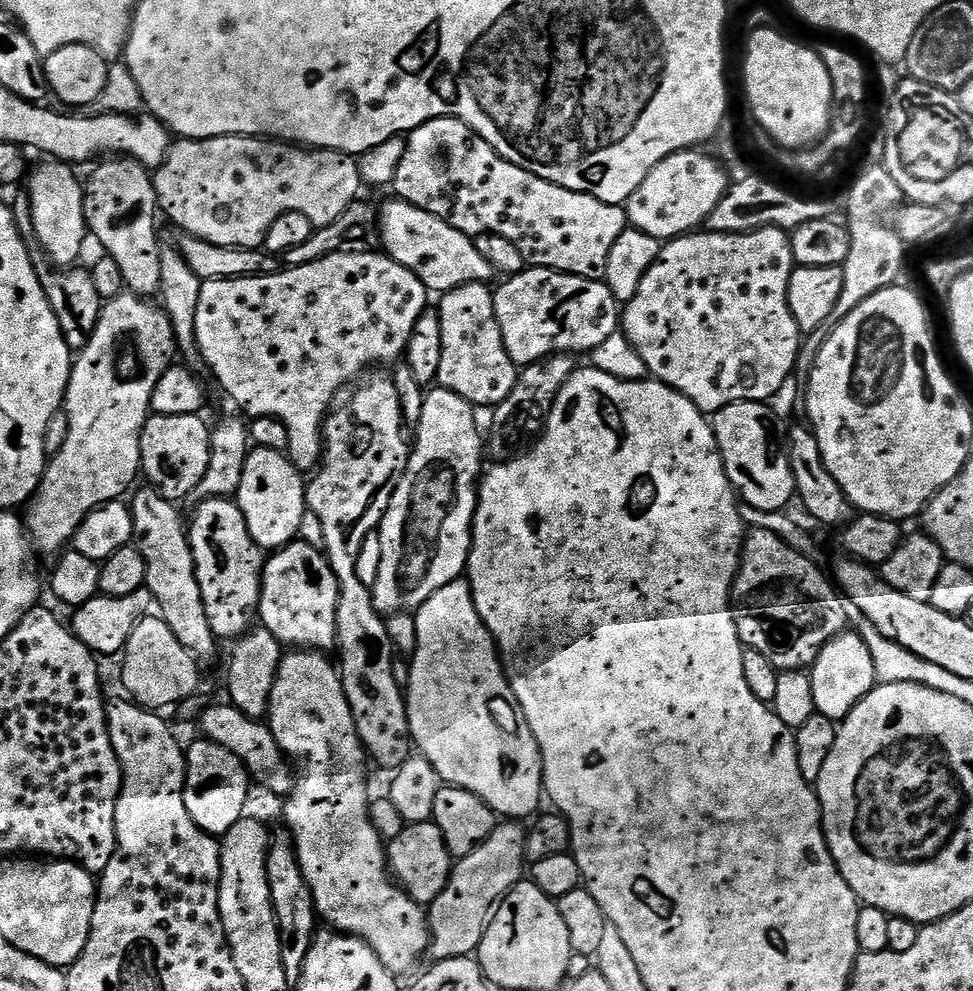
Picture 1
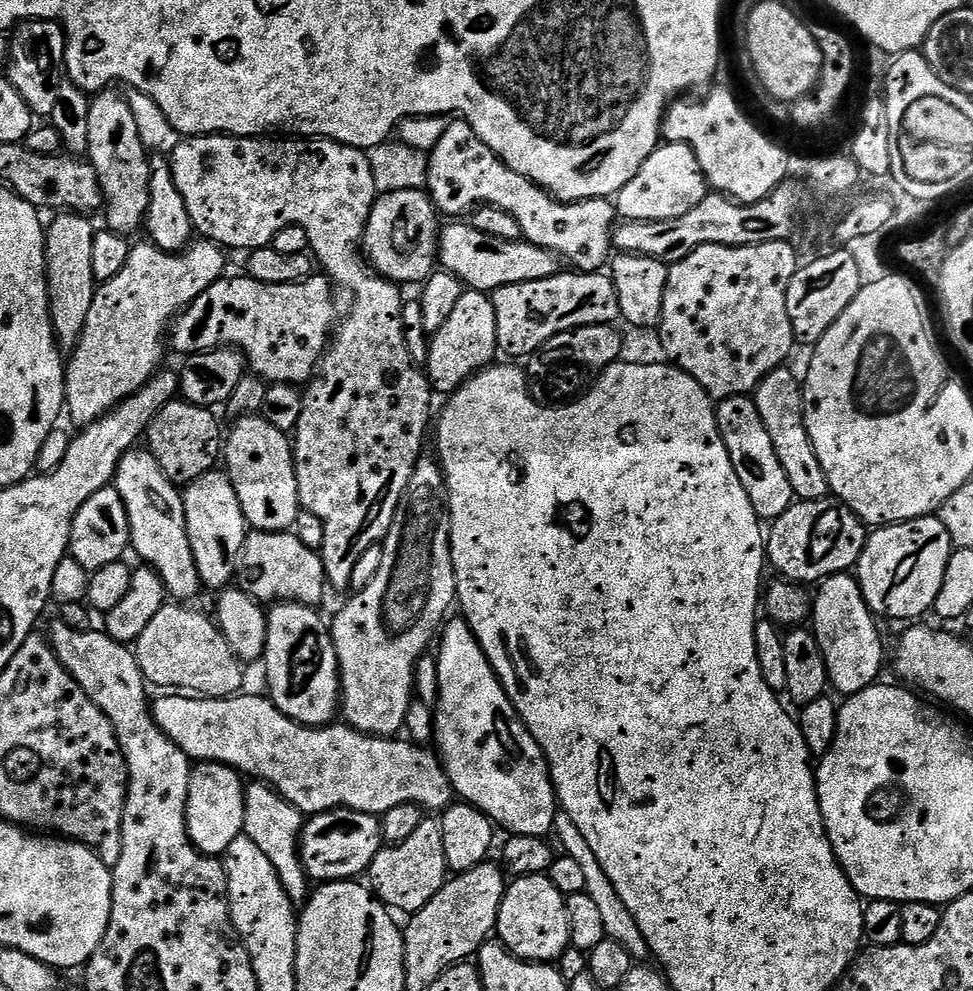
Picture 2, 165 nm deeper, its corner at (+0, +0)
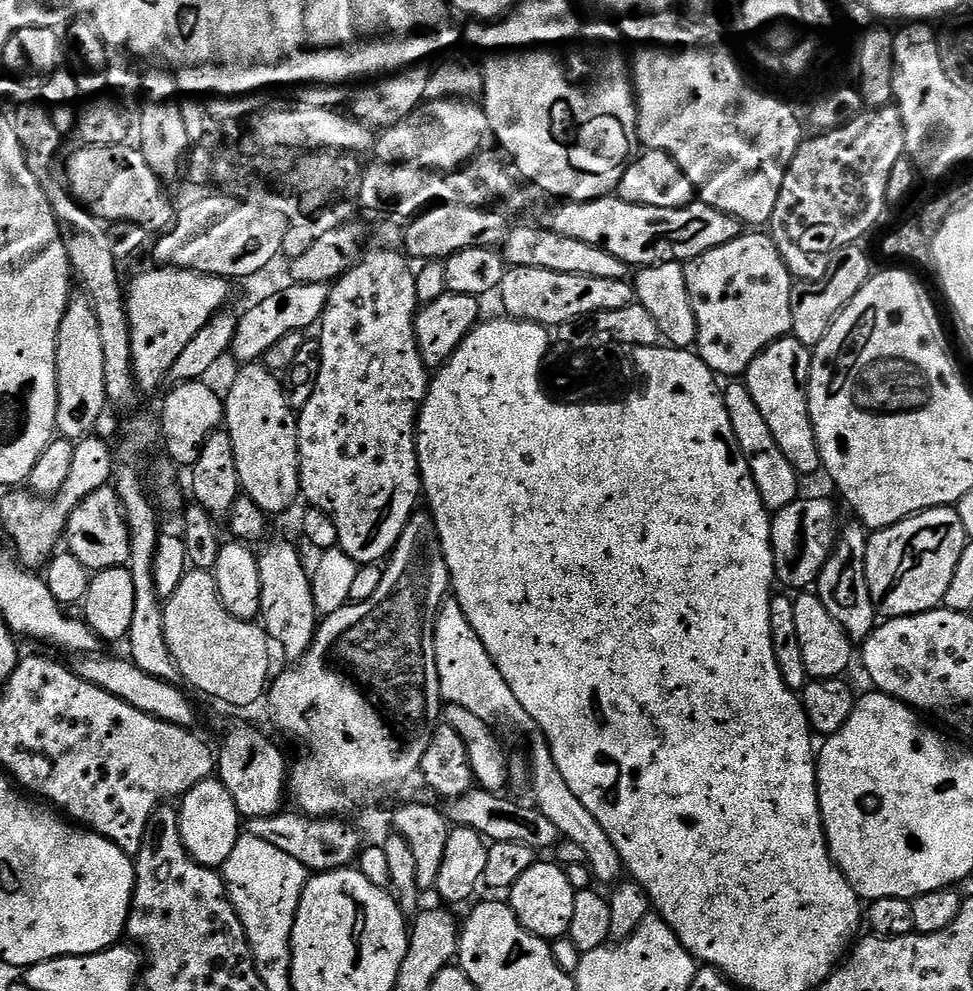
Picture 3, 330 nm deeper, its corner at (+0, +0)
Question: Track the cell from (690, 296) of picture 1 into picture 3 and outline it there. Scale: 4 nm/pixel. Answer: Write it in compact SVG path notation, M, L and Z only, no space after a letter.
M760 230L749 232L749 236L742 234L734 242L726 242L726 246L706 250L706 254L684 265L686 286L698 322L694 351L720 378L743 377L750 362L766 346L792 330L790 298L794 277L788 273L771 235L763 236Z

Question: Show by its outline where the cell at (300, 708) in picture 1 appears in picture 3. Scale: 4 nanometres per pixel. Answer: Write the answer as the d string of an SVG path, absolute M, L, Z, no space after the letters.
M288 540L274 541L264 553L259 553L258 559L262 582L262 627L269 641L276 643L277 640L284 647L284 656L288 662L298 662L308 655L318 627L309 569L304 569L299 550Z

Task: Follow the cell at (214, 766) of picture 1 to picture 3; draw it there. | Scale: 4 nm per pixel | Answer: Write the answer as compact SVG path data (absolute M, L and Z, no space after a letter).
M219 778L198 782L182 797L178 804L180 813L180 837L189 856L205 868L219 869L230 858L230 850L240 841L242 817L230 798L230 790Z

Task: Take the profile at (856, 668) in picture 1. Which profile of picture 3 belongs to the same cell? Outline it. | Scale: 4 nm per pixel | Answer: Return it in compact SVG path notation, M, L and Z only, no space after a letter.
M851 523L845 528L843 525L828 561L820 571L818 595L822 606L830 610L831 617L839 622L848 637L854 642L863 642L876 627L878 613L870 598L870 586L866 582L866 546L869 533L859 523Z

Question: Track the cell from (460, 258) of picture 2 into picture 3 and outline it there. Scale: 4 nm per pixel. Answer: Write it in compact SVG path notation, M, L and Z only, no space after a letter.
M539 226L513 227L508 233L507 244L503 245L502 255L504 260L514 268L541 268L554 270L558 274L578 274L586 278L610 278L611 280L628 280L630 276L629 265L614 258L614 254L606 254L606 250L598 246L590 246L590 242L578 242L578 238L562 238L562 234Z

